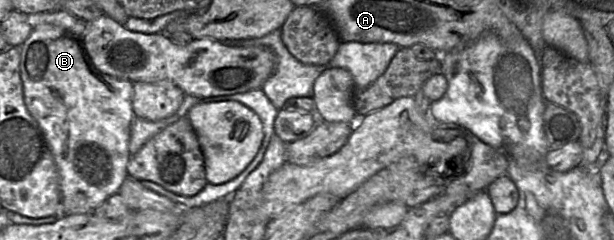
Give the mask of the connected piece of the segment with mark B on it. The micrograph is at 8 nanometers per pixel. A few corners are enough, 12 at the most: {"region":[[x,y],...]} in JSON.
{"region":[[54,25],[20,47],[63,216],[129,175],[134,83]]}

